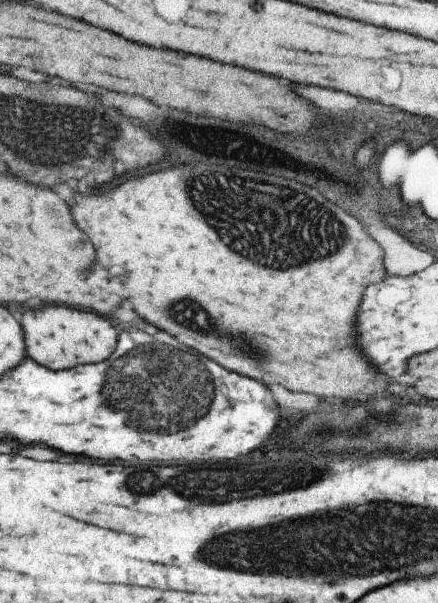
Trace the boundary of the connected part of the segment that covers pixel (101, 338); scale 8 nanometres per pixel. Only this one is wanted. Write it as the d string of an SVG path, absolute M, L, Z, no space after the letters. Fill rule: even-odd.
M44 306L44 310L24 312L22 330L26 340L26 356L50 370L100 362L108 358L116 346L116 332L108 324L108 320L92 312L80 312L66 306Z

